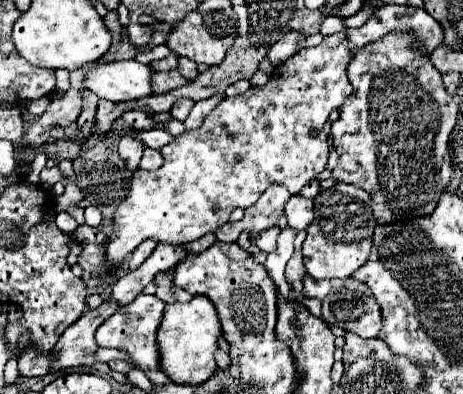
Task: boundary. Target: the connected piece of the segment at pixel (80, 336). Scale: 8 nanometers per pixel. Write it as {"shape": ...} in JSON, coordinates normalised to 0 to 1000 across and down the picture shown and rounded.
{"shape":[[[225,764],[212,784],[190,789],[160,825],[151,825],[112,886],[117,911],[108,921],[108,942],[134,942],[147,931],[203,931],[229,957],[238,931],[229,921],[207,916],[203,906],[212,886],[203,865],[203,845],[255,784],[259,784],[255,774]]]}

